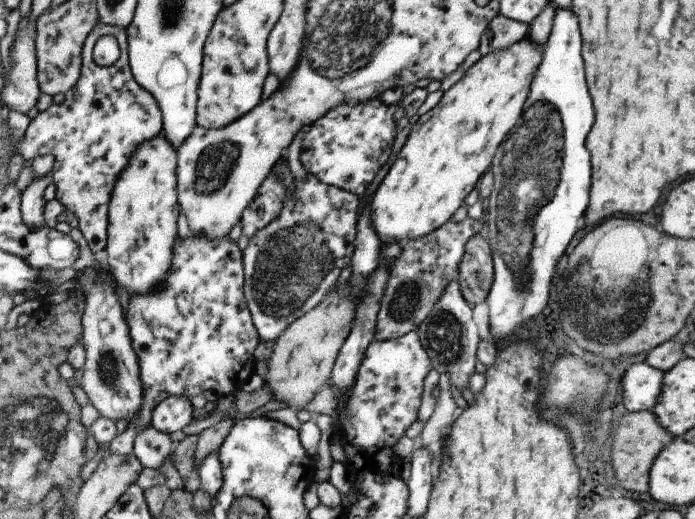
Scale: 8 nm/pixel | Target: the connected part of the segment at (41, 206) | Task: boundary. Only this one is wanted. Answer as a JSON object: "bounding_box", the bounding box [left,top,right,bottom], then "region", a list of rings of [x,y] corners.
{"bounding_box":[22,172,54,230],"region":[[[49,172],[43,178],[36,180],[22,194],[22,211],[23,222],[29,226],[35,226],[37,230],[45,224],[45,190],[49,184],[54,183],[53,172]]]}

